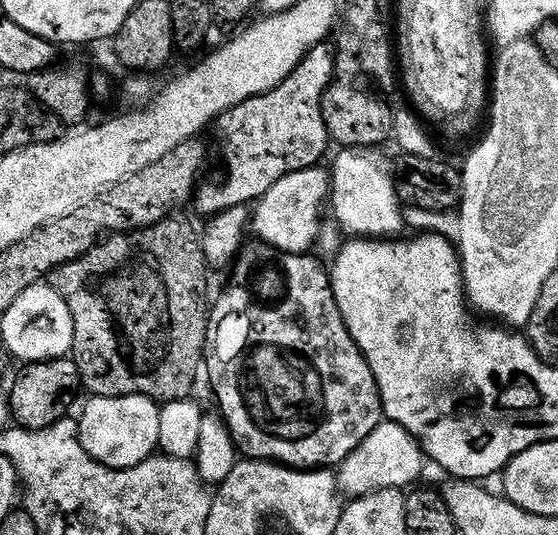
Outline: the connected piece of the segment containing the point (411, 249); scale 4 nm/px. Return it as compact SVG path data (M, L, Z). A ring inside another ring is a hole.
M421 234L413 235L408 237L407 240L398 240L402 238L347 239L345 243L350 248L350 254L346 254L346 266L344 266L344 260L342 260L342 256L340 255L340 258L332 258L332 263L328 268L330 289L334 291L334 301L338 309L342 312L342 317L346 323L347 330L350 331L351 338L356 342L358 349L362 351L363 358L368 362L368 366L376 378L376 386L382 399L383 413L388 410L400 410L404 414L420 412L420 410L442 410L442 400L452 400L452 396L456 396L456 394L472 394L470 390L480 388L480 384L484 386L484 382L488 382L488 378L494 380L496 378L496 372L498 372L498 378L504 380L504 372L508 372L508 370L504 370L504 362L508 358L518 358L518 352L524 352L524 350L531 348L530 346L524 346L526 337L525 335L514 333L517 331L507 330L502 326L489 328L486 324L470 325L470 320L466 317L468 301L462 287L462 261L458 258L455 245L447 237L442 235L438 235L437 238L424 238Z

